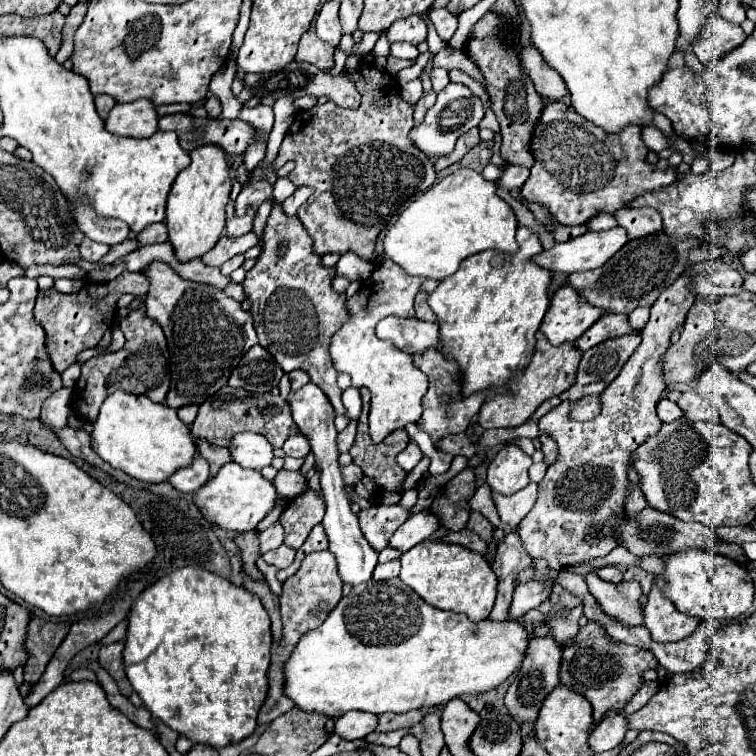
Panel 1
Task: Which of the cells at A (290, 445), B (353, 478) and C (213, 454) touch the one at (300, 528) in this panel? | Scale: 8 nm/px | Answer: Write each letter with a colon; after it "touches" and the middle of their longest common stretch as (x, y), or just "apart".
A: apart
B: apart
C: apart

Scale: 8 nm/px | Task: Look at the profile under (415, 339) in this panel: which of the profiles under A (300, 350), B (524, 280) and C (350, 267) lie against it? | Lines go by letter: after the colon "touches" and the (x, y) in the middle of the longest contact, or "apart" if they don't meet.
A: apart
B: touches (438, 335)
C: apart

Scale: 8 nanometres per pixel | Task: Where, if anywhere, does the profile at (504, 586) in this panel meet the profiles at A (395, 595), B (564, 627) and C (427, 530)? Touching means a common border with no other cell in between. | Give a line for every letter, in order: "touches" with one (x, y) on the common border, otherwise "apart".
A: touches (497, 620)
B: apart
C: apart

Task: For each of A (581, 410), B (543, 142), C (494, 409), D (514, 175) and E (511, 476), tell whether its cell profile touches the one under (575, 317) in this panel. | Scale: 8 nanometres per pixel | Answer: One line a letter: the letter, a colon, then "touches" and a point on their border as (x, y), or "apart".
A: apart
B: apart
C: touches (563, 342)
D: apart
E: apart

